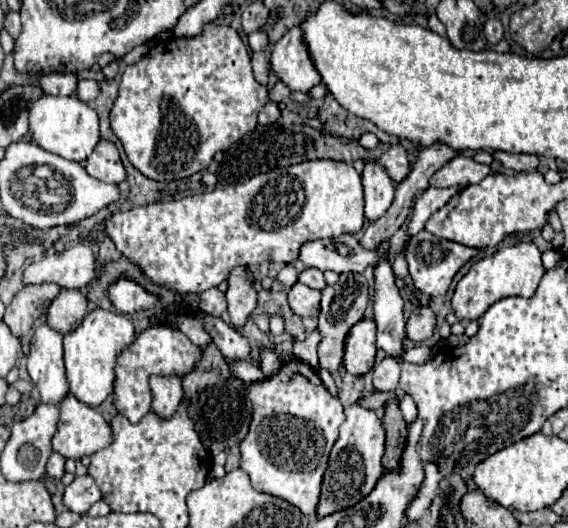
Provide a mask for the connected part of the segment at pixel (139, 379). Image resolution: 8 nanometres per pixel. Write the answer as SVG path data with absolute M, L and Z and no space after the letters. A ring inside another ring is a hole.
M150 324L140 334L136 334L134 342L118 354L116 362L116 380L114 380L114 408L118 414L126 416L132 424L138 424L152 410L152 390L148 388L150 376L184 376L192 372L198 364L202 350L188 340L178 328L168 324Z

